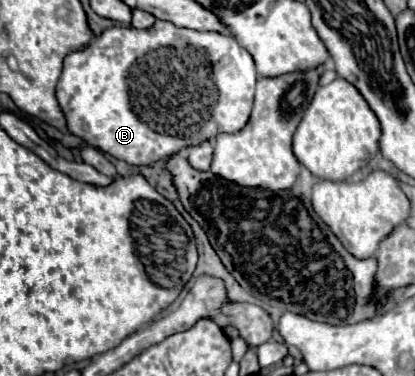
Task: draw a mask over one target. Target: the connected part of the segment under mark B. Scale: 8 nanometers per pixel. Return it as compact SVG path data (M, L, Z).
M158 19L150 29L114 25L90 39L84 49L68 53L56 85L56 99L72 135L128 165L150 167L178 155L186 147L214 139L218 133L240 131L252 111L256 77L252 55L234 37L192 31Z

